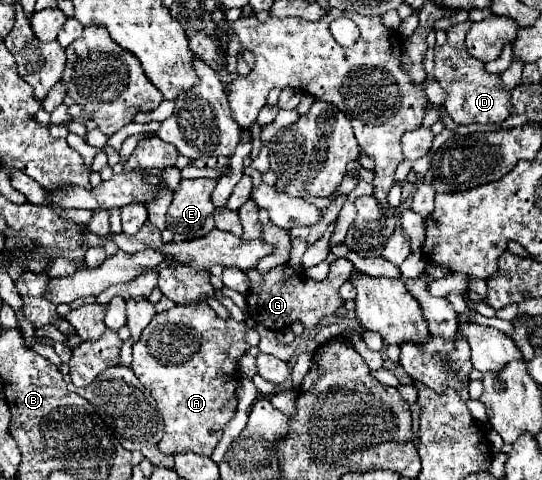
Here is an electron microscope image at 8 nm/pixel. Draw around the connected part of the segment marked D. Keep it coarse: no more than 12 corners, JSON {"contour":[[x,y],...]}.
{"contour":[[473,21],[453,25],[435,49],[435,79],[459,125],[511,115],[501,75],[471,57]]}

